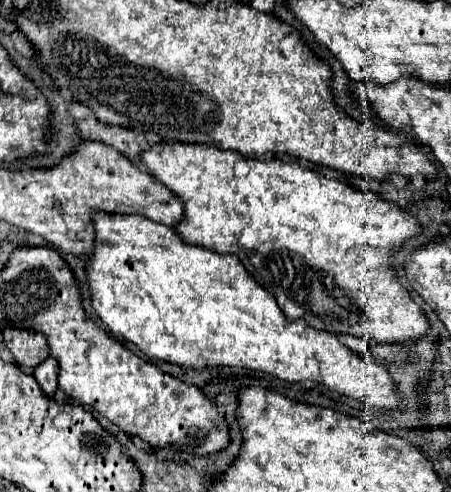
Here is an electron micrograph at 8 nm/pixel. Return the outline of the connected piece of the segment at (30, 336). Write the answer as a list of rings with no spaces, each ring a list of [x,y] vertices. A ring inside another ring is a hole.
[[[6,328],[2,332],[6,348],[12,352],[14,360],[22,370],[36,368],[40,362],[48,358],[48,344],[46,338],[38,332],[28,332],[20,328]]]

